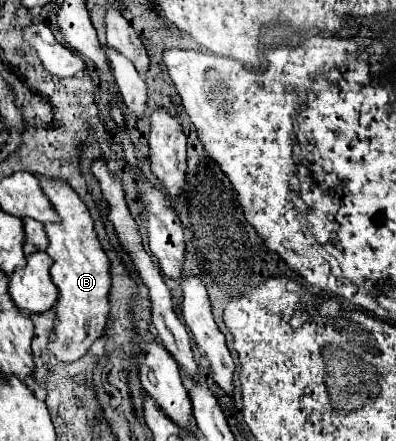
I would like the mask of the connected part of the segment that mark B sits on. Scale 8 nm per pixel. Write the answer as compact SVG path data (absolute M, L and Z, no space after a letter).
M48 177L40 181L46 197L50 197L54 209L62 217L62 223L46 225L46 233L50 239L50 247L46 249L46 253L54 259L50 275L60 291L56 303L54 329L48 337L48 349L56 359L72 363L84 357L86 351L92 347L92 343L104 333L104 325L110 313L110 287L112 287L110 259L106 257L106 251L102 249L96 237L90 211L80 201L78 193L72 191L70 185L66 185L64 181Z

